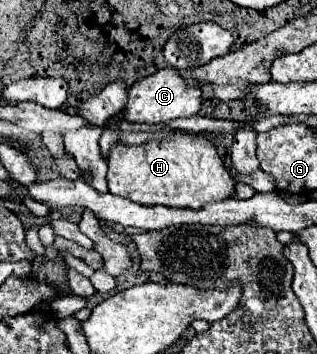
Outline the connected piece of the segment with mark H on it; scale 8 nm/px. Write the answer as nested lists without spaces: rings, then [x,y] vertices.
[[[175,135],[169,141],[149,141],[145,145],[127,147],[117,143],[109,153],[109,171],[107,183],[109,191],[119,197],[129,197],[141,205],[165,205],[173,209],[201,209],[205,201],[225,201],[235,195],[235,181],[223,165],[221,155],[205,137],[189,137],[189,135]]]

